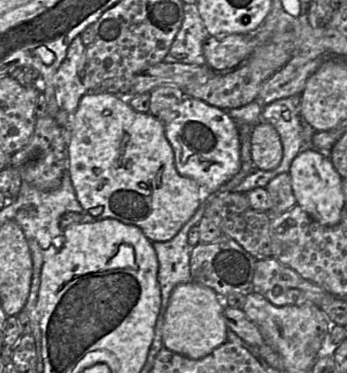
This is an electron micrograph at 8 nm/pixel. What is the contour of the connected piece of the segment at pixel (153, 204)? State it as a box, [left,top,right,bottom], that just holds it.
[67,92,203,242]

